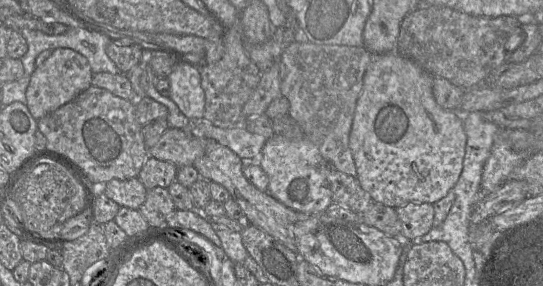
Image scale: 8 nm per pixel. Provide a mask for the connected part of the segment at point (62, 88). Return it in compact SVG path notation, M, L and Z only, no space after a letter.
M57 48L30 76L26 90L26 106L35 120L72 101L91 86L92 71L86 57L69 48Z

